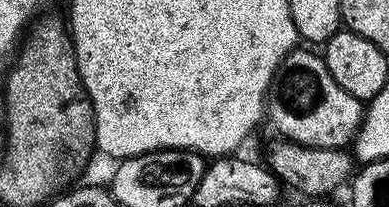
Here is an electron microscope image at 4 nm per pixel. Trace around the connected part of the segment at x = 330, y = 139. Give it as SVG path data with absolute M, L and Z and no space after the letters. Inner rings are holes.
M302 50L290 51L278 66L266 100L266 115L274 122L277 134L292 143L302 143L305 147L349 148L362 126L363 100L344 93L344 89L336 85L317 50Z

